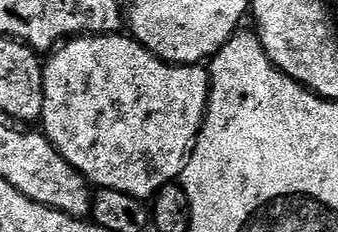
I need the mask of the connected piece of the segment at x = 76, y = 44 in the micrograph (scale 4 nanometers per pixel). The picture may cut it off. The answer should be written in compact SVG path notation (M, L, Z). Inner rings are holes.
M88 34L71 38L51 58L51 61L49 59L46 61L43 69L45 102L43 103L41 128L51 139L52 146L65 158L65 162L69 162L69 166L76 168L83 175L84 180L90 182L96 189L112 188L147 202L154 198L166 184L176 183L182 177L187 159L194 152L195 144L199 140L199 132L207 119L207 101L211 99L211 73L206 67L198 64L168 64L167 61L154 56L138 40L128 38L123 34Z

